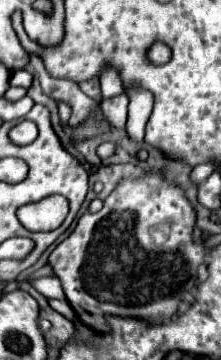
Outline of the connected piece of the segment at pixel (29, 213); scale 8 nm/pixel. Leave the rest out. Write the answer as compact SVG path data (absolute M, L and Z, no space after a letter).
M49 196L39 200L37 204L27 204L20 207L17 217L27 230L53 230L57 228L67 214L67 200L63 196Z

